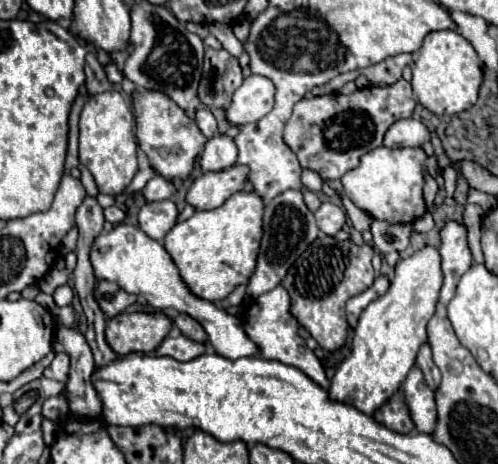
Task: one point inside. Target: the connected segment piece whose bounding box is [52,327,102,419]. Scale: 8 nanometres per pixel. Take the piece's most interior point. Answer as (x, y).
(84, 403)

